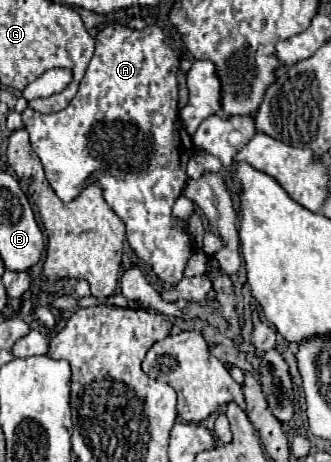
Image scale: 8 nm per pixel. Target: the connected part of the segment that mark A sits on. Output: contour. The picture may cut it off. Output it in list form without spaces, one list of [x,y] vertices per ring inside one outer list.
[[[112,25],[98,33],[96,51],[90,59],[80,89],[70,105],[58,113],[38,113],[30,107],[22,111],[24,129],[30,133],[30,143],[40,157],[50,189],[62,203],[76,199],[82,187],[98,183],[110,209],[126,225],[126,241],[136,257],[152,267],[166,285],[176,285],[184,277],[184,269],[194,255],[188,225],[172,215],[172,203],[182,195],[188,175],[186,165],[194,143],[178,117],[178,57],[166,41],[158,25],[148,25],[142,31],[132,31],[122,25]]]

